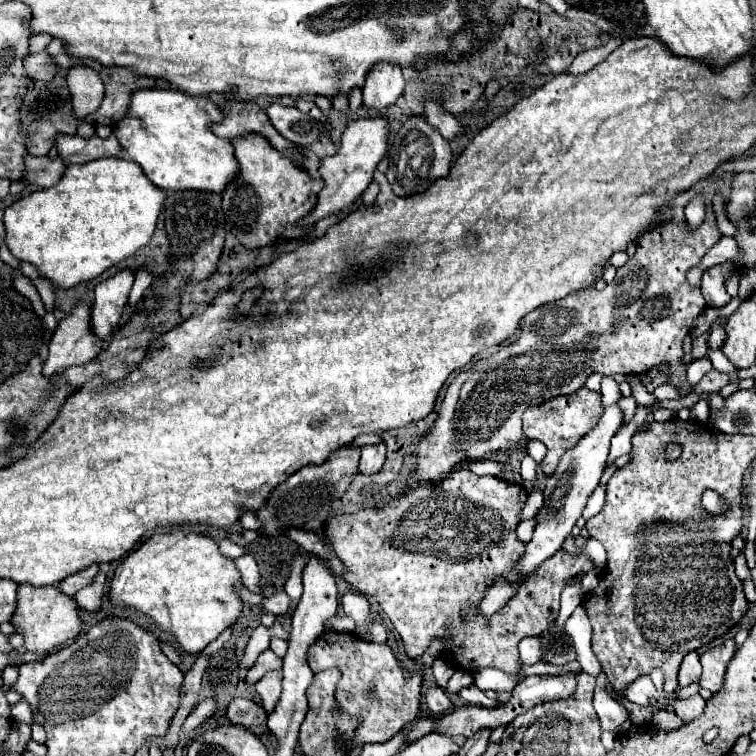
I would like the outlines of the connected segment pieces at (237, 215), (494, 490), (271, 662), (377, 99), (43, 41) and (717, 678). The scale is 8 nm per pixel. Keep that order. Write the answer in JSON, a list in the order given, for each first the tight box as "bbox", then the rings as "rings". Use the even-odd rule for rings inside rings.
[{"bbox":[222,135,324,247],"rings":[[[250,135],[250,139],[232,139],[234,157],[238,161],[238,175],[228,183],[222,193],[222,209],[230,231],[240,239],[244,247],[264,247],[276,243],[280,237],[298,239],[308,229],[298,229],[296,221],[302,219],[314,205],[324,179],[312,179],[306,175],[300,163],[290,155],[276,151],[262,135]]]},{"bbox":[322,469,594,673],"rings":[[[454,469],[454,471],[450,471],[450,475],[446,475],[446,477],[442,479],[440,485],[422,485],[422,487],[410,489],[410,491],[406,491],[404,495],[400,495],[398,499],[392,499],[384,509],[360,509],[360,511],[354,511],[354,513],[350,513],[350,515],[342,515],[342,513],[340,513],[340,515],[332,517],[332,519],[324,525],[324,533],[322,533],[322,535],[324,535],[324,541],[334,549],[334,553],[336,553],[336,555],[344,561],[344,565],[348,567],[348,573],[346,573],[344,579],[346,579],[354,589],[358,589],[362,595],[372,597],[372,599],[382,607],[382,611],[386,613],[386,617],[392,621],[394,629],[400,633],[400,637],[402,637],[402,641],[404,641],[404,647],[406,647],[406,653],[408,653],[410,657],[422,655],[422,653],[428,649],[430,641],[432,641],[434,637],[439,637],[451,639],[451,644],[447,644],[444,647],[443,659],[450,661],[450,665],[454,665],[454,667],[458,667],[458,669],[466,669],[466,671],[474,673],[474,671],[478,671],[480,667],[496,667],[496,669],[502,669],[502,671],[506,671],[506,673],[516,673],[516,671],[520,671],[520,663],[518,663],[518,643],[520,643],[520,639],[526,637],[526,635],[540,635],[540,633],[544,633],[548,627],[552,627],[552,623],[554,623],[554,619],[556,619],[556,615],[558,615],[558,607],[560,607],[560,593],[562,593],[564,585],[568,583],[568,579],[572,579],[574,575],[582,575],[582,573],[594,569],[592,561],[590,561],[586,555],[574,557],[574,555],[570,555],[568,551],[560,549],[560,551],[556,551],[550,559],[546,559],[530,577],[526,577],[526,579],[522,581],[518,593],[516,593],[498,613],[494,613],[490,619],[486,619],[486,617],[482,617],[482,615],[478,613],[478,601],[482,599],[484,591],[490,587],[490,583],[494,581],[496,575],[504,575],[504,577],[508,577],[508,579],[516,579],[512,567],[514,567],[516,559],[522,555],[522,541],[518,541],[518,537],[516,537],[516,525],[518,525],[518,511],[522,509],[526,497],[528,497],[528,495],[526,495],[526,491],[524,491],[522,485],[506,483],[506,481],[500,481],[500,479],[492,477],[492,475],[482,475],[482,477],[480,477],[480,475],[474,475],[470,469]],[[462,609],[466,609],[466,613],[468,613],[468,619],[466,619],[466,621],[460,617],[460,611],[462,611]]]},{"bbox":[246,649,282,685],"rings":[[[266,649],[266,651],[262,651],[260,655],[258,655],[258,659],[256,659],[256,663],[254,663],[254,667],[248,671],[248,677],[246,677],[246,681],[250,683],[250,685],[254,685],[266,671],[272,671],[272,669],[280,669],[282,667],[282,661],[270,651],[270,649]]]},{"bbox":[362,63,404,109],"rings":[[[376,63],[376,67],[372,67],[362,91],[362,105],[366,109],[386,109],[394,105],[396,99],[402,95],[404,85],[398,77],[394,77],[392,71],[402,69],[392,63]]]},{"bbox":[28,35,52,53],"rings":[[[32,35],[32,37],[30,37],[30,47],[28,47],[28,51],[30,51],[30,53],[42,51],[50,41],[52,41],[50,35]]]},{"bbox":[700,639,736,693],"rings":[[[726,639],[722,645],[704,651],[704,655],[700,655],[700,663],[702,663],[700,687],[708,689],[712,693],[720,691],[722,689],[722,679],[724,679],[726,665],[732,659],[734,653],[736,653],[734,639]]]}]

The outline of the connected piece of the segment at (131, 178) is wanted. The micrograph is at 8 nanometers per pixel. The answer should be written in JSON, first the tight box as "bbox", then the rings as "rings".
{"bbox":[6,157,164,289],"rings":[[[106,157],[88,161],[84,165],[68,165],[62,179],[54,187],[36,189],[30,195],[6,207],[6,245],[16,259],[34,263],[44,277],[68,289],[82,281],[98,277],[108,267],[120,263],[122,259],[134,255],[140,247],[148,245],[154,235],[156,221],[164,205],[164,197],[164,189],[158,189],[142,173],[142,167],[134,161]]]}

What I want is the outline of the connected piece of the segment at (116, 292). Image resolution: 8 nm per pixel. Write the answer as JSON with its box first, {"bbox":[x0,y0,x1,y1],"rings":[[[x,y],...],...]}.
{"bbox":[90,271,134,341],"rings":[[[120,271],[94,287],[94,299],[90,305],[90,331],[100,341],[106,341],[116,329],[126,307],[132,283],[134,273]]]}

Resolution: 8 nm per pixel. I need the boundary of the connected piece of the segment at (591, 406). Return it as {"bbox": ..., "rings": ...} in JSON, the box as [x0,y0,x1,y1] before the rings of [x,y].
{"bbox":[524,387,604,475],"rings":[[[582,387],[580,391],[576,391],[568,397],[560,395],[556,399],[548,399],[548,403],[542,403],[540,407],[532,407],[532,409],[524,411],[524,435],[528,439],[540,439],[548,449],[546,457],[542,461],[546,475],[552,475],[552,471],[556,469],[556,463],[560,461],[560,455],[564,455],[564,451],[568,451],[568,447],[574,447],[600,421],[602,411],[604,411],[604,407],[600,401],[600,393],[588,391],[586,387]]]}

